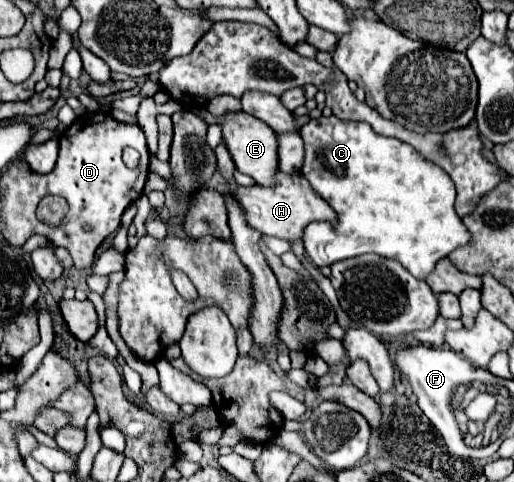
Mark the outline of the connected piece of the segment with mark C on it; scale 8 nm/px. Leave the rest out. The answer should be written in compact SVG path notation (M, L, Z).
M338 117L310 119L302 129L306 147L306 161L302 175L310 181L314 191L334 207L338 221L310 223L304 231L304 249L316 267L332 265L342 259L352 259L364 253L376 253L400 261L416 279L426 279L436 263L448 257L454 249L470 243L470 233L454 211L454 183L452 179L428 159L422 159L408 143L394 137L382 137L370 125L360 121L340 121Z

